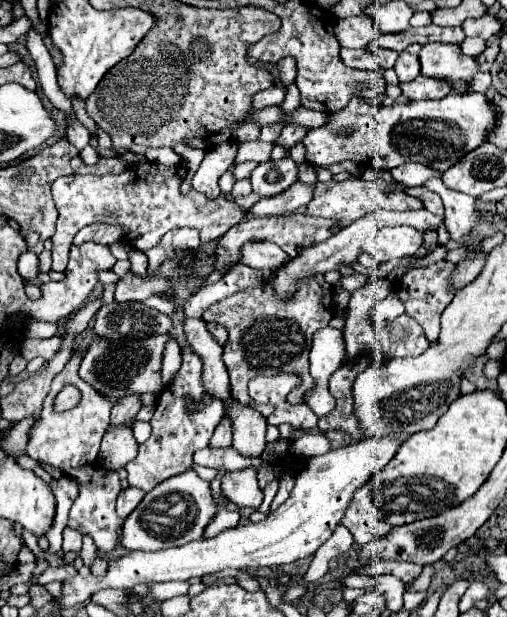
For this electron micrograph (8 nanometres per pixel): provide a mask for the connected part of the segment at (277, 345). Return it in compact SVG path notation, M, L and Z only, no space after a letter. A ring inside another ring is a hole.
M310 276L310 280L298 280L298 288L292 298L278 298L272 284L264 282L258 288L244 288L218 304L212 304L202 320L222 324L228 330L228 340L224 346L224 362L230 374L232 396L238 402L248 402L264 418L272 414L270 406L256 404L248 396L248 380L254 376L274 376L274 374L296 374L300 386L294 388L294 402L302 402L302 396L314 386L308 372L308 352L312 336L316 330L328 326L332 320L332 296L334 288L324 280L324 276Z

